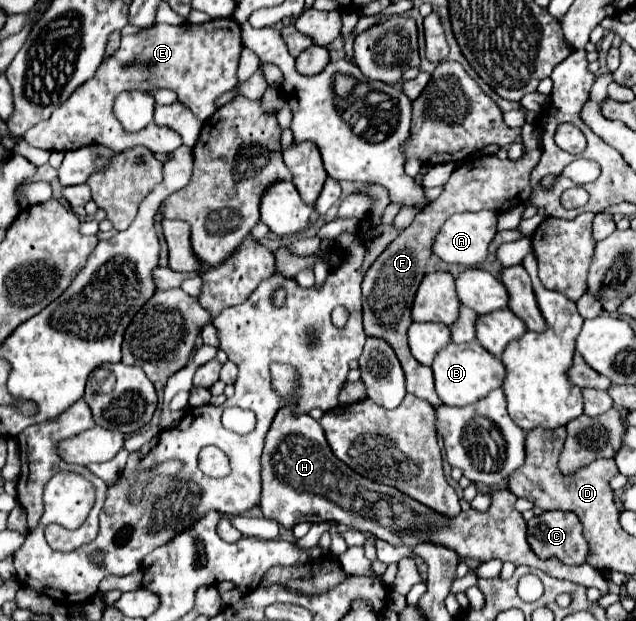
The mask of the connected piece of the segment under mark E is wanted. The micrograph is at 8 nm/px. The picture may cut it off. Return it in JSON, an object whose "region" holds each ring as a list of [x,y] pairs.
{"region":[[[215,19],[203,25],[185,23],[177,27],[157,25],[139,35],[123,37],[121,47],[103,59],[97,73],[85,81],[83,87],[77,87],[47,121],[31,127],[31,131],[25,135],[25,141],[47,151],[73,151],[99,143],[113,151],[145,145],[153,153],[169,153],[171,141],[167,137],[163,139],[163,135],[145,135],[145,131],[127,133],[121,127],[111,111],[115,95],[131,89],[143,89],[149,93],[151,87],[167,87],[175,91],[179,101],[205,122],[215,111],[215,99],[239,83],[237,69],[241,47],[241,27],[235,23],[235,19]]]}

